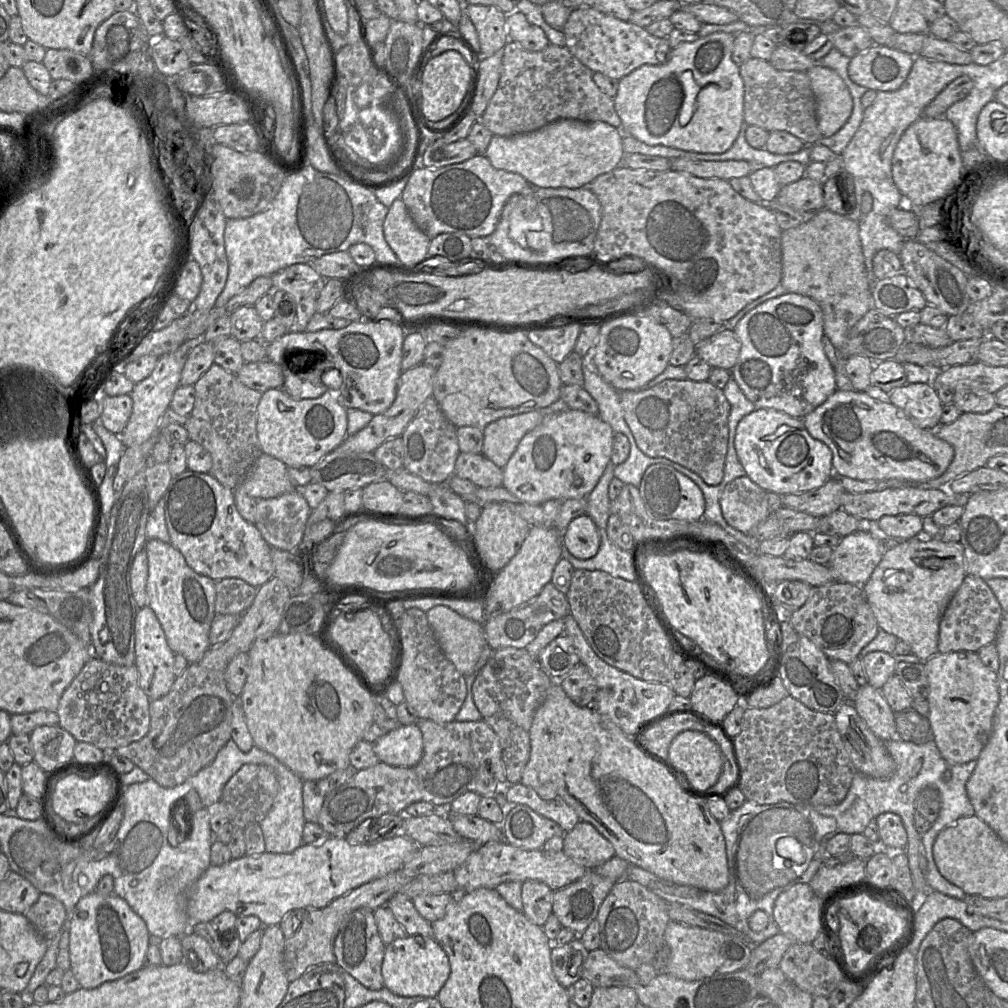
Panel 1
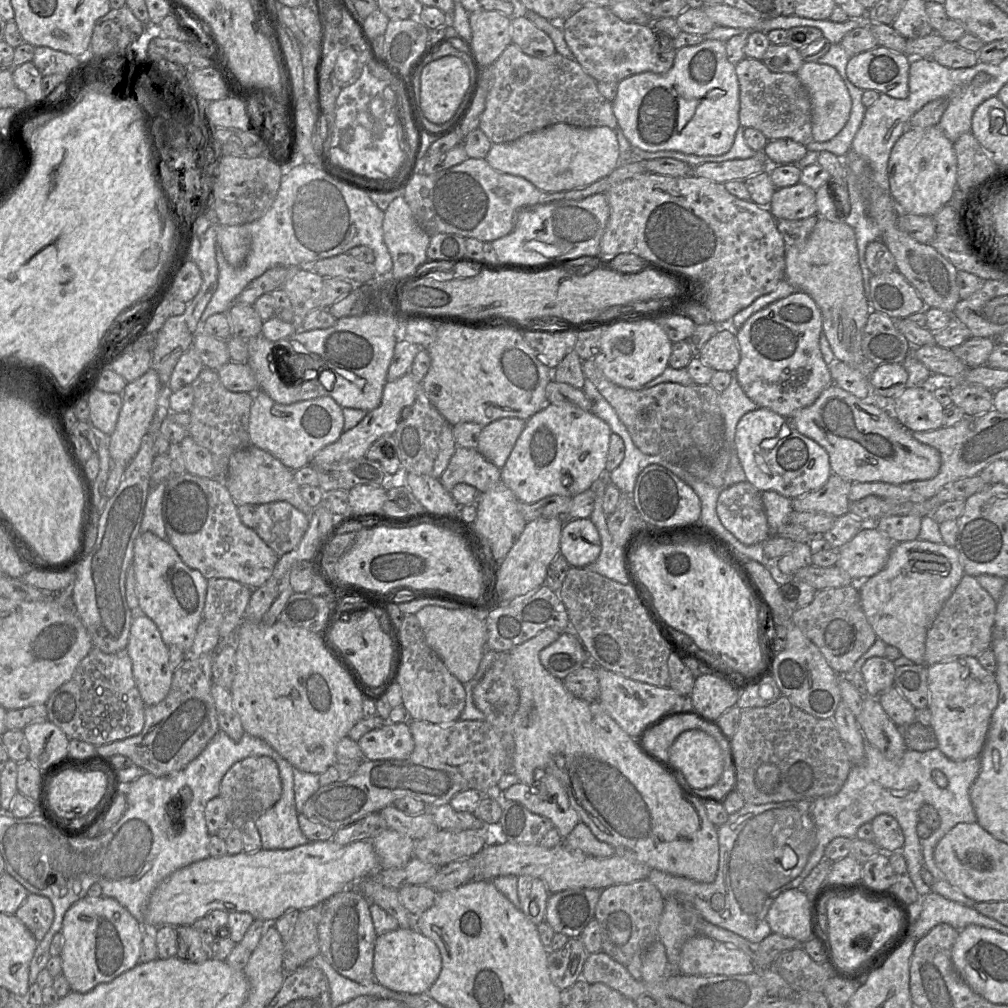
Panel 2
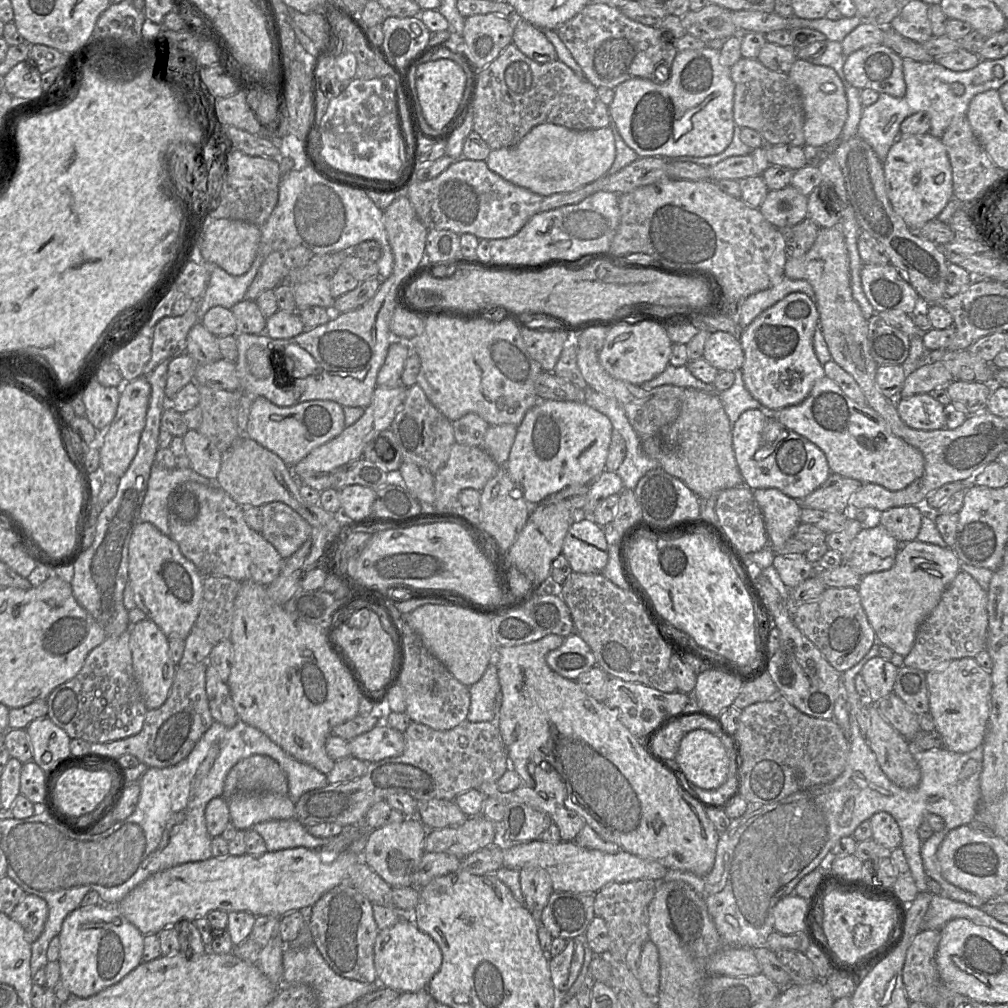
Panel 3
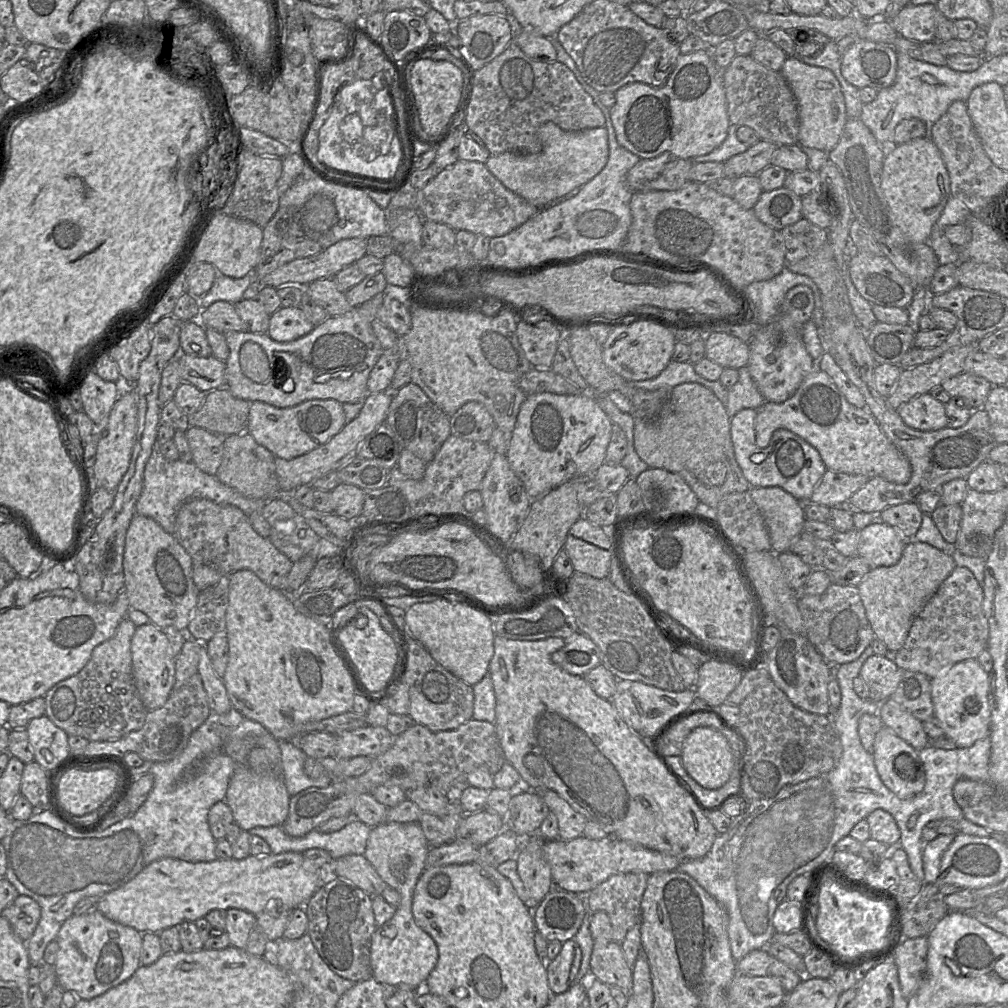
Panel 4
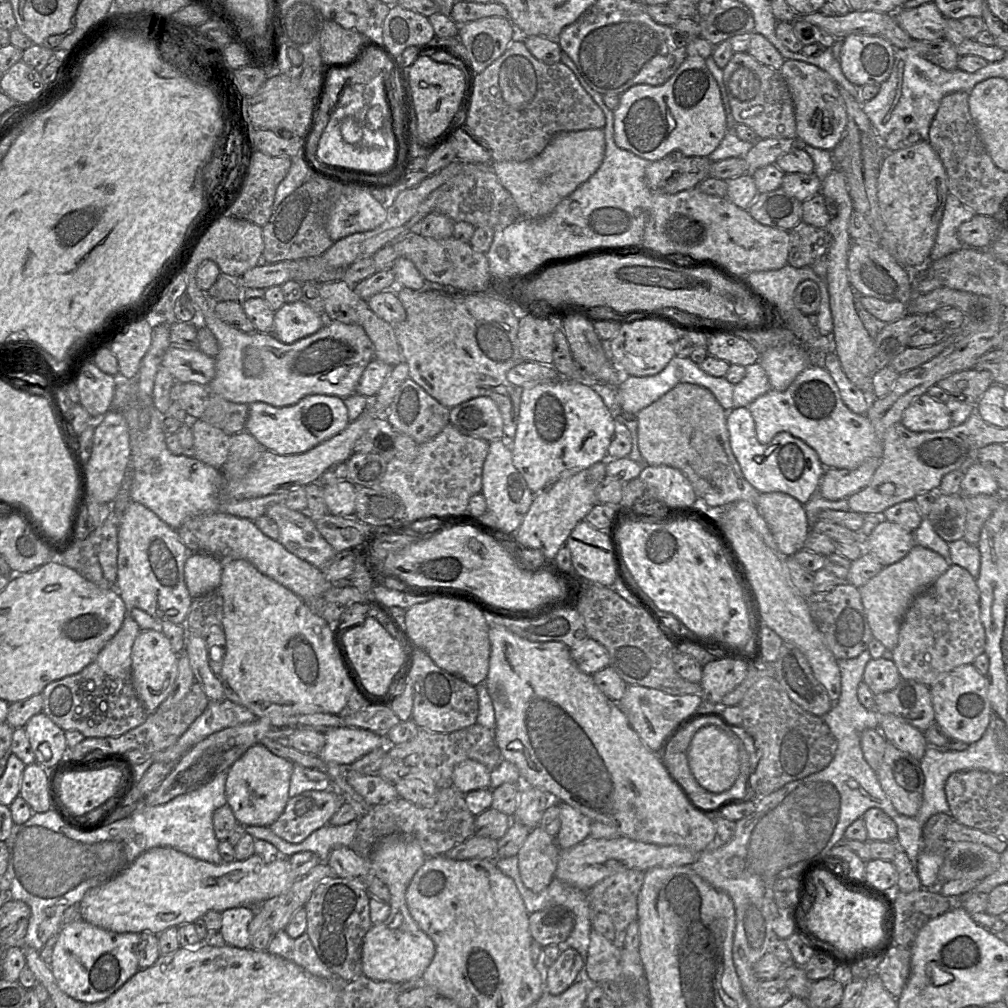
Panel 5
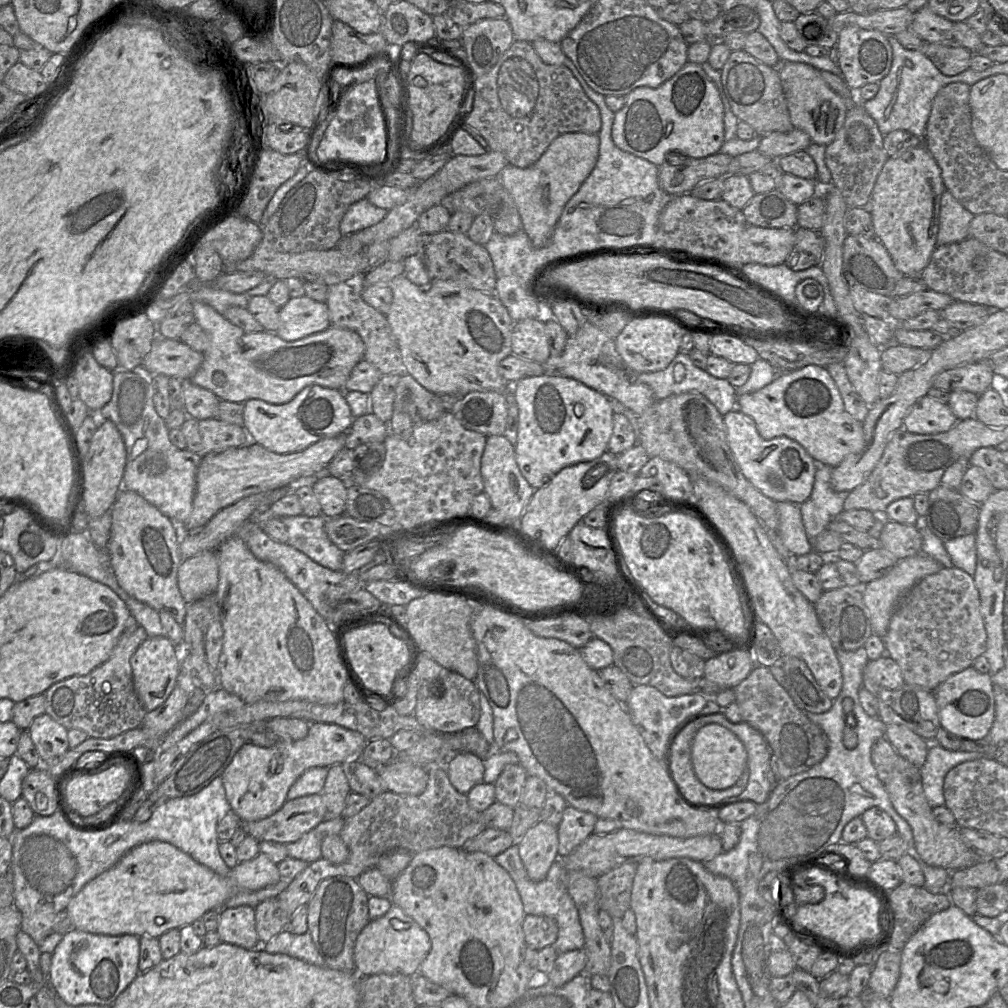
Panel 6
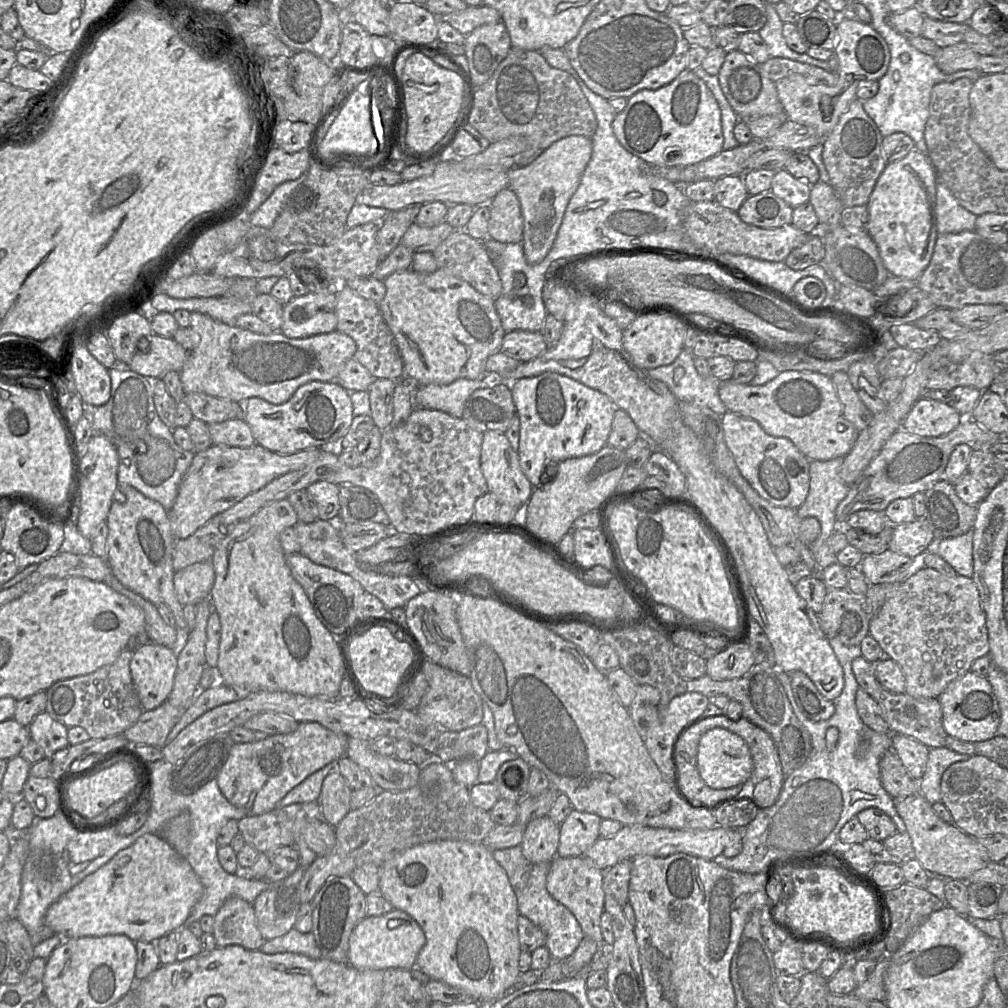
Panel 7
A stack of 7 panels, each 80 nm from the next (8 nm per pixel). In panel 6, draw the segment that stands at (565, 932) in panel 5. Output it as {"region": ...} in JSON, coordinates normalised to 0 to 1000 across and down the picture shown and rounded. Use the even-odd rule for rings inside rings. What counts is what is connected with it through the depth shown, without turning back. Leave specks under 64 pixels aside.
{"region":[[[521,908],[518,920],[521,936],[528,941],[537,942],[547,938],[553,932],[554,918],[548,910]]]}

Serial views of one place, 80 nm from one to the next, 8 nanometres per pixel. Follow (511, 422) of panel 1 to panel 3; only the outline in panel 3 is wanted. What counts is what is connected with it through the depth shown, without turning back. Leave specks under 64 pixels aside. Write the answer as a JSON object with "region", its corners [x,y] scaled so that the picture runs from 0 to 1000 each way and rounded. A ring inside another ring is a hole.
{"region":[[[509,421],[487,422],[480,433],[478,444],[495,461],[500,462],[505,454],[514,423]]]}

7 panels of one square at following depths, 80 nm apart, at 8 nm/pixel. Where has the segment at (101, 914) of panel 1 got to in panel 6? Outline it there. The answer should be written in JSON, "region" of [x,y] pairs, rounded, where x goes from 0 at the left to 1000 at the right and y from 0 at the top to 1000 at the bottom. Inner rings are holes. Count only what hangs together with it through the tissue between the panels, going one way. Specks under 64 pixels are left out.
{"region":[[[72,922],[63,928],[51,947],[49,975],[68,997],[109,998],[138,966],[138,930],[99,928]]]}

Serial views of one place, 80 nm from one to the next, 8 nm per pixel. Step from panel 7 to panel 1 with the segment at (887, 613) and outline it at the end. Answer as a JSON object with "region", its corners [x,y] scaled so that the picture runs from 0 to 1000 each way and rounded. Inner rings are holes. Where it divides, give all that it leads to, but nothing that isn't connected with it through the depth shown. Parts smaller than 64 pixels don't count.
{"region":[[[958,570],[933,615],[931,648],[952,646],[969,648],[974,642],[987,638],[995,609],[991,597],[977,576]]]}

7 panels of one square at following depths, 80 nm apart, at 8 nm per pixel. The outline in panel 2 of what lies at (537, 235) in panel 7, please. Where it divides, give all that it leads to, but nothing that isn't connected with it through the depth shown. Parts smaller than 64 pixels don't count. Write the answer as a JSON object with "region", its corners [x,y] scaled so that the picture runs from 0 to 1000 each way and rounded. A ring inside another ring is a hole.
{"region":[[[552,122],[508,141],[488,143],[481,159],[489,168],[519,176],[539,190],[557,190],[579,187],[603,175],[614,165],[614,143],[610,130],[602,125],[577,127]]]}

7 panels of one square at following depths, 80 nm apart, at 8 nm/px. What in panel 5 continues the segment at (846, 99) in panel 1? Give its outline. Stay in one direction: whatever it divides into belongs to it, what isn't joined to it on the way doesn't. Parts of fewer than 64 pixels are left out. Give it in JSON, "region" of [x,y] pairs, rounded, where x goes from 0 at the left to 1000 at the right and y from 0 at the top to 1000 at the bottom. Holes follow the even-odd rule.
{"region":[[[787,59],[779,60],[773,71],[788,102],[791,144],[825,150],[834,140],[840,123],[839,106],[830,81],[813,66]]]}

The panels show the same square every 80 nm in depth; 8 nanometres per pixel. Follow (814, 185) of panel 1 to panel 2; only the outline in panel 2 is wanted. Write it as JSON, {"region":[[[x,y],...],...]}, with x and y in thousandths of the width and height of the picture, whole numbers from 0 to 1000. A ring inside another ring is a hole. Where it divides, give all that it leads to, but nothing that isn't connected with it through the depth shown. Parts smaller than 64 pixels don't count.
{"region":[[[795,182],[772,187],[762,207],[769,217],[795,218],[811,213],[810,189]]]}

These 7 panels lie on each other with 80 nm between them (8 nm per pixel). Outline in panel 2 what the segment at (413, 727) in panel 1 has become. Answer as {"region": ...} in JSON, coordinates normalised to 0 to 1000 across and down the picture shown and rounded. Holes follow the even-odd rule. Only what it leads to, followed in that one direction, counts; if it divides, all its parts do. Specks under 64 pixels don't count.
{"region":[[[383,716],[354,736],[362,754],[402,754],[411,744],[406,718]]]}

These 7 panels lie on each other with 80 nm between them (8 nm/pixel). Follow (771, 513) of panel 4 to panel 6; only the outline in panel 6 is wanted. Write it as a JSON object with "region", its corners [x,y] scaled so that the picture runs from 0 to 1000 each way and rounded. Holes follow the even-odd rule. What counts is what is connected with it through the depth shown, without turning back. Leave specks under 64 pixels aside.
{"region":[[[771,498],[772,529],[786,550],[799,551],[806,547],[796,516],[795,500]]]}

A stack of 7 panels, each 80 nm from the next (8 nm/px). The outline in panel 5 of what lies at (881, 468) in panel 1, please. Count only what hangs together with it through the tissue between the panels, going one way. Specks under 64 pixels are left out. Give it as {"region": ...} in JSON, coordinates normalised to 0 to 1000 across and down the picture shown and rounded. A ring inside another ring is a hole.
{"region":[[[806,360],[789,375],[780,387],[765,386],[748,397],[741,405],[748,416],[750,434],[755,440],[763,440],[771,431],[782,429],[808,445],[819,465],[848,465],[862,454],[874,455],[876,451],[876,439],[869,432],[859,411],[849,411],[838,402],[829,380],[814,360]]]}

